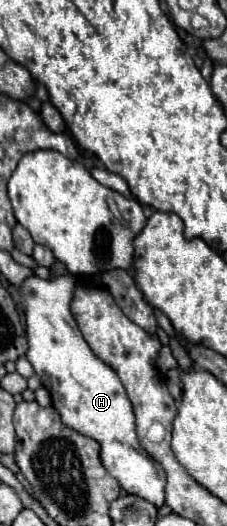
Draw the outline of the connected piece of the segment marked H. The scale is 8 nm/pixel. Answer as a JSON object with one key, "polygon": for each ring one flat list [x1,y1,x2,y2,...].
{"polygon":[[65,274,55,280,41,280,37,276,25,280,21,294,27,304,27,360,49,390,53,408,57,408,63,424,99,444,103,468,127,494,135,494,161,508,165,504,165,482,159,478,155,462,137,440,135,414,119,376,91,352,73,320,69,310,73,286,73,274]]}

